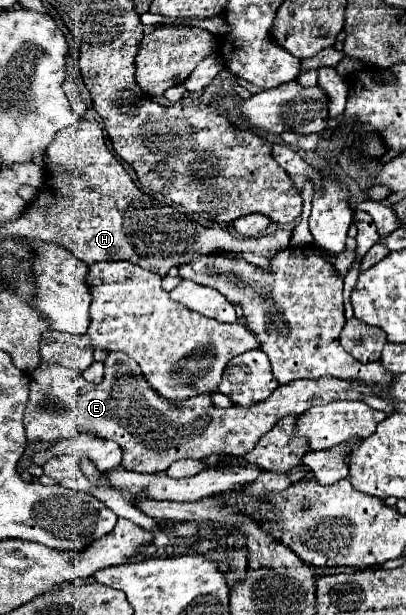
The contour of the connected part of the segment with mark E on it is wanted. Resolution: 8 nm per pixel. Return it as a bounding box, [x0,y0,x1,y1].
[24,352,372,474]

